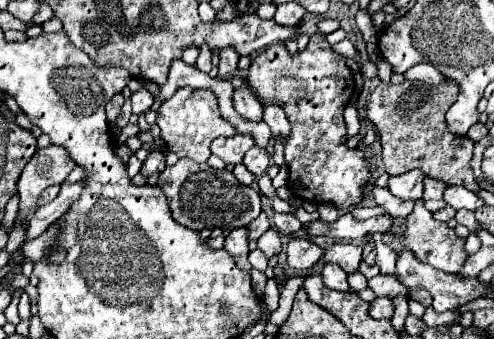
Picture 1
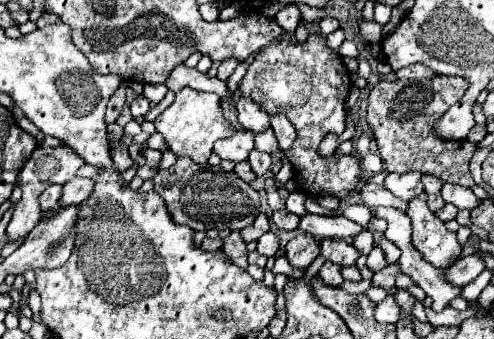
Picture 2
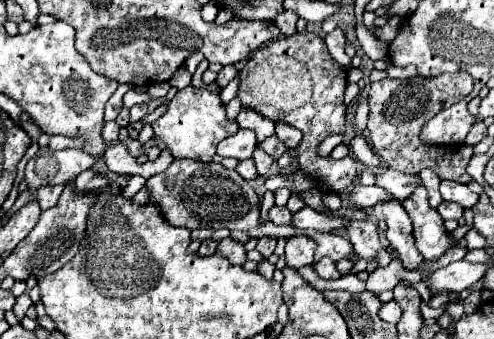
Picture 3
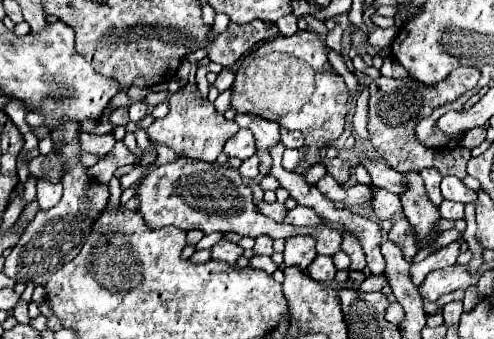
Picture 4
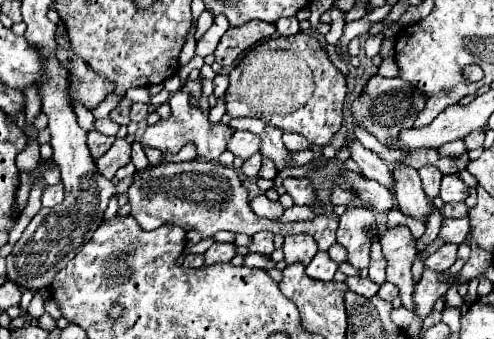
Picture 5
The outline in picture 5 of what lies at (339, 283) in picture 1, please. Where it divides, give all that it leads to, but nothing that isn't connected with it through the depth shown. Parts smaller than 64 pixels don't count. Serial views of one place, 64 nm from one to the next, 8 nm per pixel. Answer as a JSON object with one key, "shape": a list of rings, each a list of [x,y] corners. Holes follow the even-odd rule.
{"shape":[[[318,252],[312,262],[306,266],[306,274],[314,280],[332,280],[334,272],[338,270],[338,264],[328,256],[328,252]]]}

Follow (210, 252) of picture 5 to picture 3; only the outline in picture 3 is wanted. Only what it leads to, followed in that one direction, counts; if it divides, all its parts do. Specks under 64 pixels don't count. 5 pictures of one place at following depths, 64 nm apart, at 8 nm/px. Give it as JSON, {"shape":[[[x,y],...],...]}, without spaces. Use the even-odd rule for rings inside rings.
{"shape":[[[224,238],[220,244],[218,244],[218,250],[224,258],[228,258],[230,264],[244,264],[246,260],[246,250],[240,242],[232,240],[232,238]]]}

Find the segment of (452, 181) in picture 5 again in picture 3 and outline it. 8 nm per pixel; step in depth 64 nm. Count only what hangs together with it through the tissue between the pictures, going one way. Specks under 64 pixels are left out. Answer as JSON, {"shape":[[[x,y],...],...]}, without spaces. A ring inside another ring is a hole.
{"shape":[[[442,180],[440,184],[440,194],[444,200],[448,202],[456,202],[464,208],[470,208],[478,202],[478,194],[474,194],[466,184],[460,182],[452,182],[452,180]]]}

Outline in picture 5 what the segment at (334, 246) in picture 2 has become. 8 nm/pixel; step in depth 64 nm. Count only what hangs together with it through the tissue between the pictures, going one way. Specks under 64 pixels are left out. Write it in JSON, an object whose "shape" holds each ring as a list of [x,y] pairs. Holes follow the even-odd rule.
{"shape":[[[180,162],[180,164],[160,164],[152,166],[144,172],[136,172],[132,186],[126,192],[130,214],[136,218],[140,228],[154,230],[162,224],[178,224],[184,230],[196,230],[202,234],[202,238],[214,236],[218,230],[230,230],[230,232],[244,232],[248,236],[270,230],[274,234],[312,234],[318,250],[328,250],[336,242],[336,226],[338,216],[332,212],[318,214],[310,222],[290,222],[282,224],[268,218],[258,218],[250,206],[248,206],[248,194],[242,186],[238,174],[234,168],[222,166],[218,162]]]}

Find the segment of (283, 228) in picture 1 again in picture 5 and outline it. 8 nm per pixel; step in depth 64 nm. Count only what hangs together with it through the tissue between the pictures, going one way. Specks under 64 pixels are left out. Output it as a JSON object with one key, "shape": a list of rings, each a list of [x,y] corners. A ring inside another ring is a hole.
{"shape":[[[258,194],[256,198],[250,200],[250,208],[256,216],[262,216],[262,218],[270,218],[270,220],[278,220],[284,212],[284,208],[280,206],[280,202],[272,202],[268,200],[264,194]]]}

